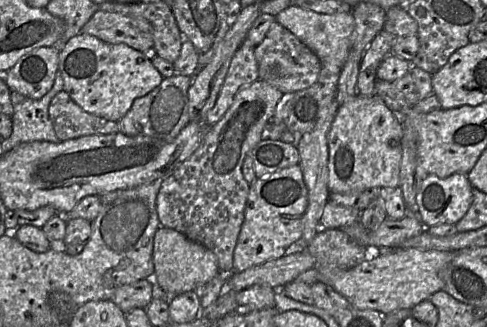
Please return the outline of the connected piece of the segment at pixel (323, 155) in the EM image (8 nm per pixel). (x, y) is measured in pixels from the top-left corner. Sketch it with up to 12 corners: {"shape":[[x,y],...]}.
{"shape":[[336,98],[299,140],[308,191],[302,236],[288,247],[301,253],[320,228],[329,200],[327,134]]}

